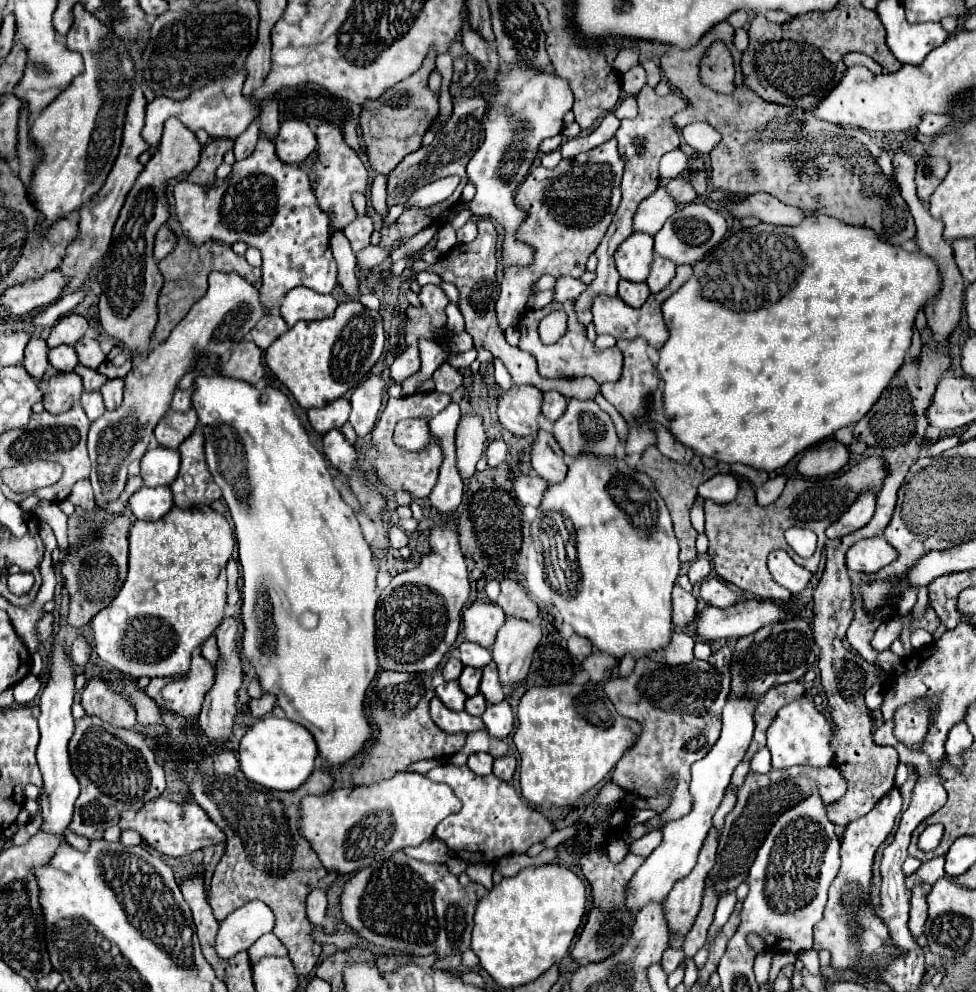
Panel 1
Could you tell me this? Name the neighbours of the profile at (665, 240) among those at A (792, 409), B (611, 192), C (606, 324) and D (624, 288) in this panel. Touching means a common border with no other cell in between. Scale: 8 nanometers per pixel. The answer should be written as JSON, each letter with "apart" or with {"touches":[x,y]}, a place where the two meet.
{"A":{"touches":[709,253]},"B":"apart","C":{"touches":[685,264]},"D":"apart"}

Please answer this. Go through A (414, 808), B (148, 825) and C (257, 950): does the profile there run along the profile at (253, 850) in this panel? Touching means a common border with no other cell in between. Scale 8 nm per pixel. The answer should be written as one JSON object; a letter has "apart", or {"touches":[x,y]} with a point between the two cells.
{"A":{"touches":[307,838]},"B":{"touches":[211,819]},"C":{"touches":[280,942]}}

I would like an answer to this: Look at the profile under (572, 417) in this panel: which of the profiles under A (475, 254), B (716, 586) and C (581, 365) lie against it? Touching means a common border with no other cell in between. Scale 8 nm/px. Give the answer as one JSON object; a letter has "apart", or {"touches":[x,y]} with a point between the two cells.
{"A":{"touches":[581,399]},"B":"apart","C":"apart"}

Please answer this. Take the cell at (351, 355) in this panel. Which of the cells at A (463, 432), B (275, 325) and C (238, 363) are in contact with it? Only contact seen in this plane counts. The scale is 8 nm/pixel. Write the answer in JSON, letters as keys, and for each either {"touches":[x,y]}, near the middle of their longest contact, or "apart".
{"A":"apart","B":{"touches":[277,338]},"C":{"touches":[263,361]}}

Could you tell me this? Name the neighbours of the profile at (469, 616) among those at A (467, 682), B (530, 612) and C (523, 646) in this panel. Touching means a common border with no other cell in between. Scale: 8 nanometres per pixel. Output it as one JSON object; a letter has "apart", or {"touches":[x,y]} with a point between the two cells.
{"A":"apart","B":{"touches":[502,609]},"C":{"touches":[497,632]}}

